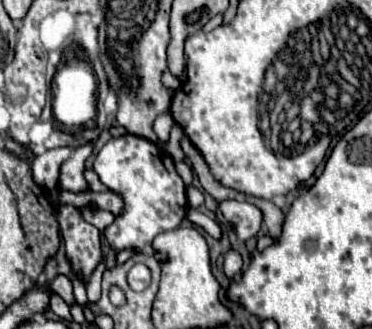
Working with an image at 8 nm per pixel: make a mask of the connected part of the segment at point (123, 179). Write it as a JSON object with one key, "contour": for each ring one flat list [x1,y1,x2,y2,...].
{"contour":[[134,134,112,138,96,154,94,172,100,176,104,186,124,200,122,214,104,230,104,236,114,252,134,250,138,254,146,254,146,246,152,246,152,240,160,232,178,228,186,218,186,186,176,174,172,158,154,142]]}

